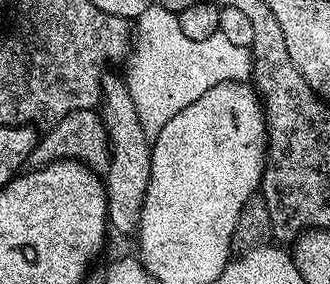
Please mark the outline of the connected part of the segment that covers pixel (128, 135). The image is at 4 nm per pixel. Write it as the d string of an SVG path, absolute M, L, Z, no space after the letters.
M104 76L101 81L101 104L99 112L105 130L109 136L109 165L103 170L105 194L107 195L107 215L109 216L109 229L117 233L136 234L137 225L141 222L141 208L147 193L147 183L151 179L151 139L143 131L143 123L139 123L139 115L135 111L135 103L131 99L131 91L120 76Z

